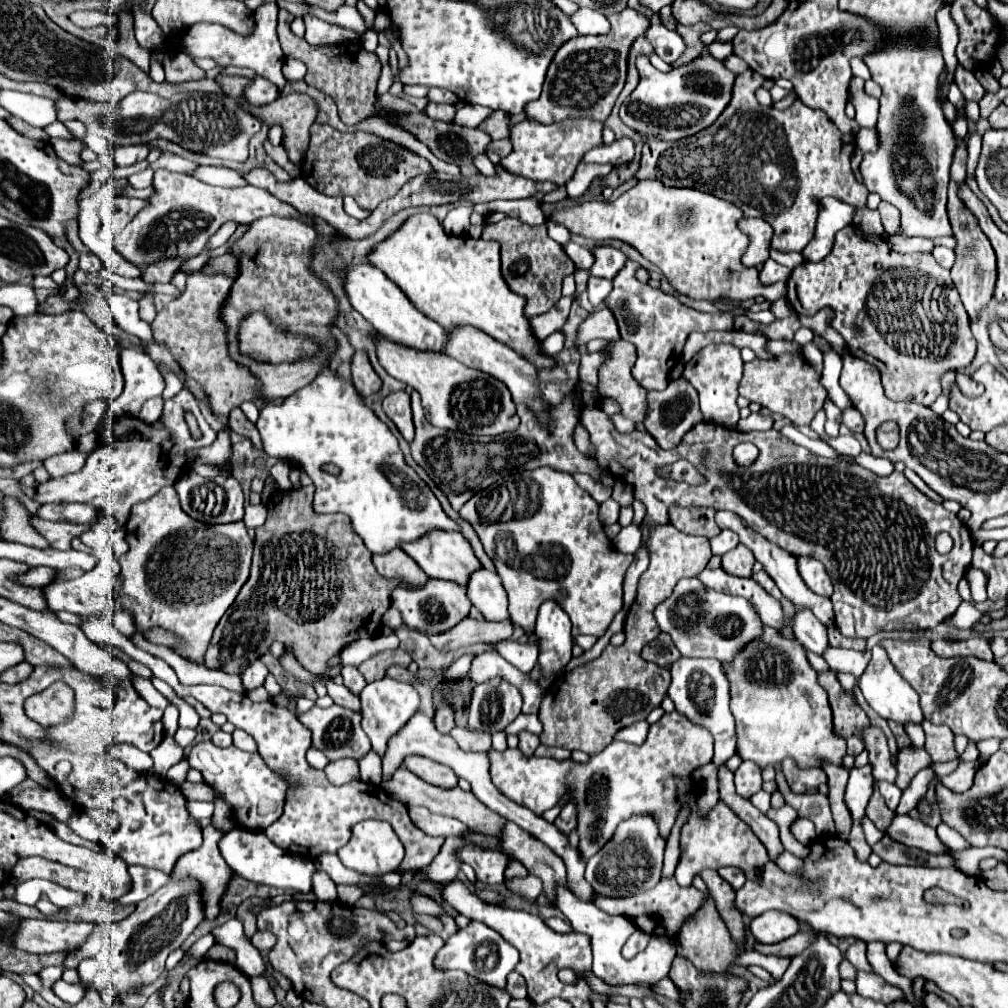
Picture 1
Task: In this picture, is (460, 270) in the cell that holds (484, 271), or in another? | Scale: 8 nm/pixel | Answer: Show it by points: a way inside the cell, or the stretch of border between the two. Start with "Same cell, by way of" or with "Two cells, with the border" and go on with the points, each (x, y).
Same cell, by way of (472, 277)

